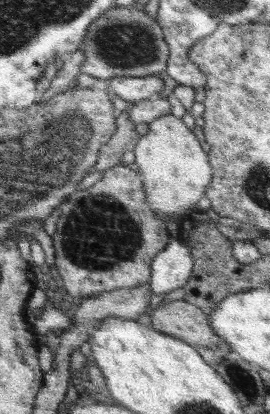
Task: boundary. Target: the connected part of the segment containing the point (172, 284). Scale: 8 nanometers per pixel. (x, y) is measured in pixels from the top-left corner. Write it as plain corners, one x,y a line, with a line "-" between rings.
175,239
166,249
154,256
151,279
151,295
166,294
182,287
193,272
193,257
190,250

